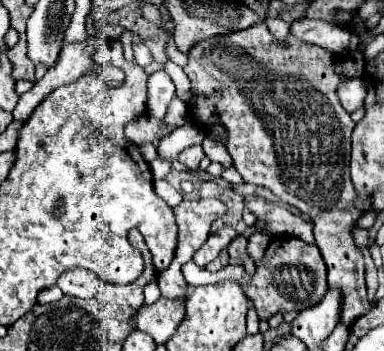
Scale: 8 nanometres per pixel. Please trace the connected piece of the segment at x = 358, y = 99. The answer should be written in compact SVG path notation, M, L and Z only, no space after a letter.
M351 79L347 83L343 83L337 93L339 93L339 99L341 99L341 105L345 107L345 111L353 113L355 109L359 109L365 101L365 91L367 91L367 85L365 81L359 81L359 79Z

